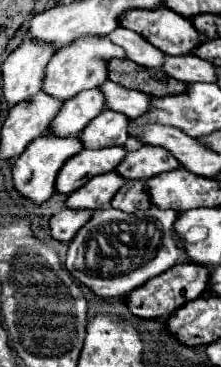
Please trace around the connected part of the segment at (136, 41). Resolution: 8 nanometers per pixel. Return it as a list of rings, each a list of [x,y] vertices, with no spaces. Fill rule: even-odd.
[[[117,27],[117,31],[113,31],[109,35],[109,39],[127,51],[127,59],[131,59],[143,67],[149,67],[149,69],[161,69],[163,67],[163,59],[167,55],[163,51],[159,51],[157,47],[153,47],[139,33],[135,33],[131,29]]]

